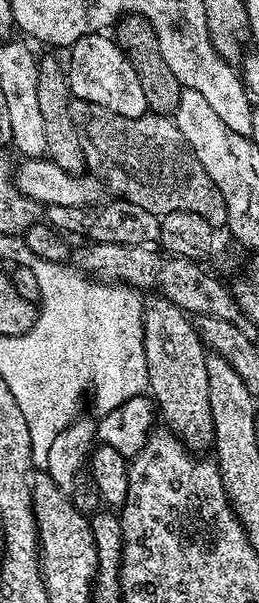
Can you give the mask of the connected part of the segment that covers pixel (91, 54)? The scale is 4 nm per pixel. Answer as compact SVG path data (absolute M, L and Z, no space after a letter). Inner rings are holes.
M110 34L83 35L81 41L71 43L69 49L71 56L65 59L65 70L74 98L101 105L101 109L109 109L114 115L121 117L141 117L148 114L147 98L141 89L141 81L137 81L133 65L129 65L125 53L121 53Z

